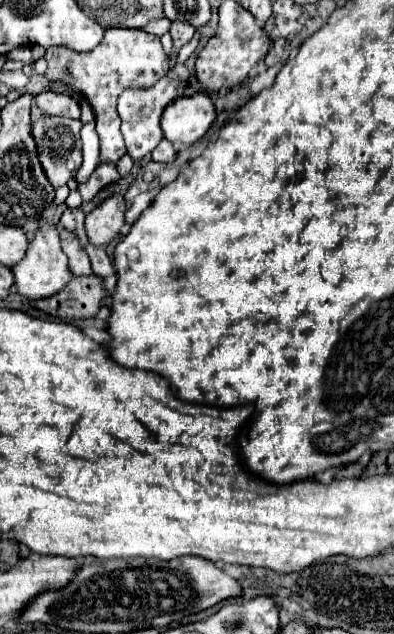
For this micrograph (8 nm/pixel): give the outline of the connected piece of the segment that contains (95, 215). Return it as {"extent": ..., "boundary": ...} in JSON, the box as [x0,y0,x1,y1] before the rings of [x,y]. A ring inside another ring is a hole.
{"extent":[85,194,125,248],"boundary":[[[113,194],[107,200],[103,200],[85,218],[85,230],[87,230],[89,240],[95,246],[105,248],[125,224],[123,214],[125,214],[125,202],[121,194]]]}

